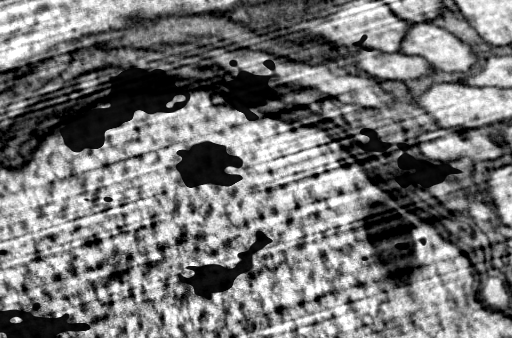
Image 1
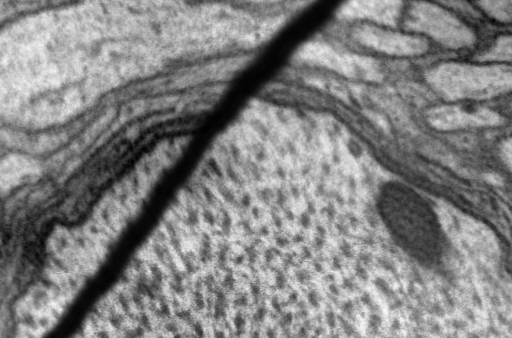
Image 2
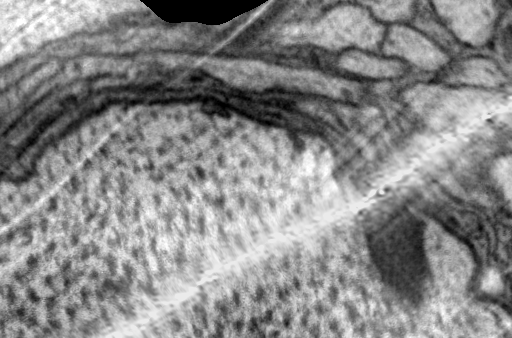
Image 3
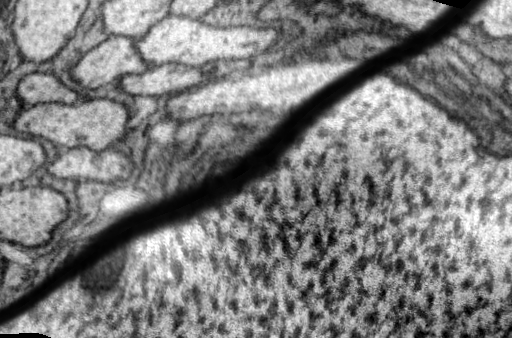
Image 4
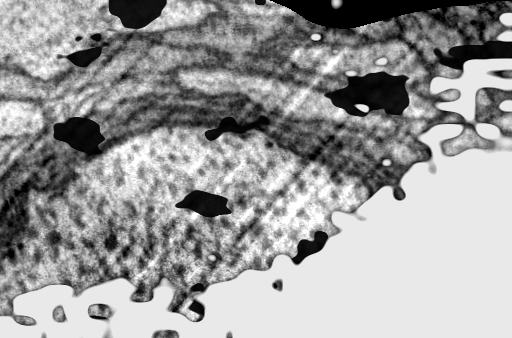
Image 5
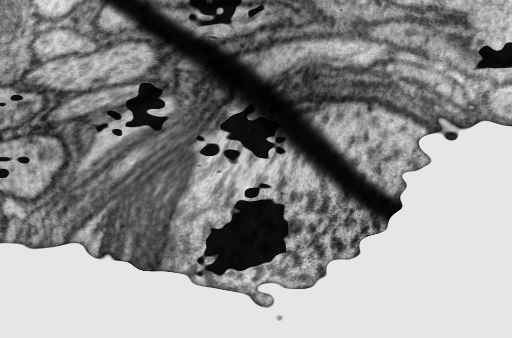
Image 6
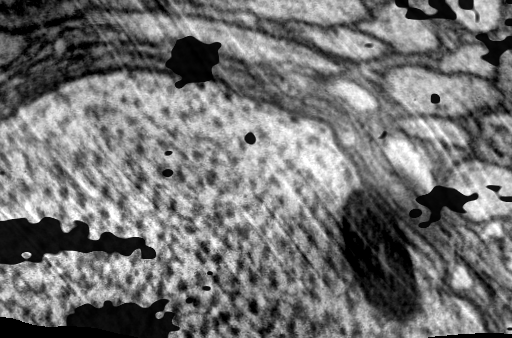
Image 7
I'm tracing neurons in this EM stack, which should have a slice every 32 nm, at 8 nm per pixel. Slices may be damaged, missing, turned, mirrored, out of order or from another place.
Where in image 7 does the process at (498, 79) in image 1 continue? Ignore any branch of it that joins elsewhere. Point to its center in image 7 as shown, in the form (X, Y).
(466, 58)

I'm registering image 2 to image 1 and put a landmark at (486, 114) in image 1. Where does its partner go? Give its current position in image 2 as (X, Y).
(495, 88)

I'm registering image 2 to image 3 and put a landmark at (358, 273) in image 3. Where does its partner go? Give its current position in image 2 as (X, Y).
(383, 255)

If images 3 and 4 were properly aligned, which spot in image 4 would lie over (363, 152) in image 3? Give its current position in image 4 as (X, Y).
(175, 181)

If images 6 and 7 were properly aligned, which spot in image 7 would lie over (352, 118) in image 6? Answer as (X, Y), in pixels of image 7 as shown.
(143, 85)

